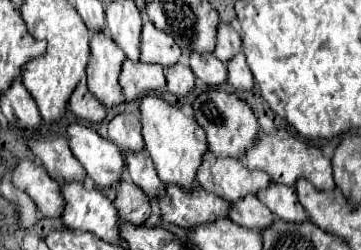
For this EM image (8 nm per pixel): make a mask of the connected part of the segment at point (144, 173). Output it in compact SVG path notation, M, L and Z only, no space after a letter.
M141 151L141 153L125 153L125 163L127 163L127 175L129 175L129 179L137 187L141 187L155 201L157 195L161 195L161 191L165 189L165 185L157 177L155 167L153 167L153 161L147 155L147 151Z

